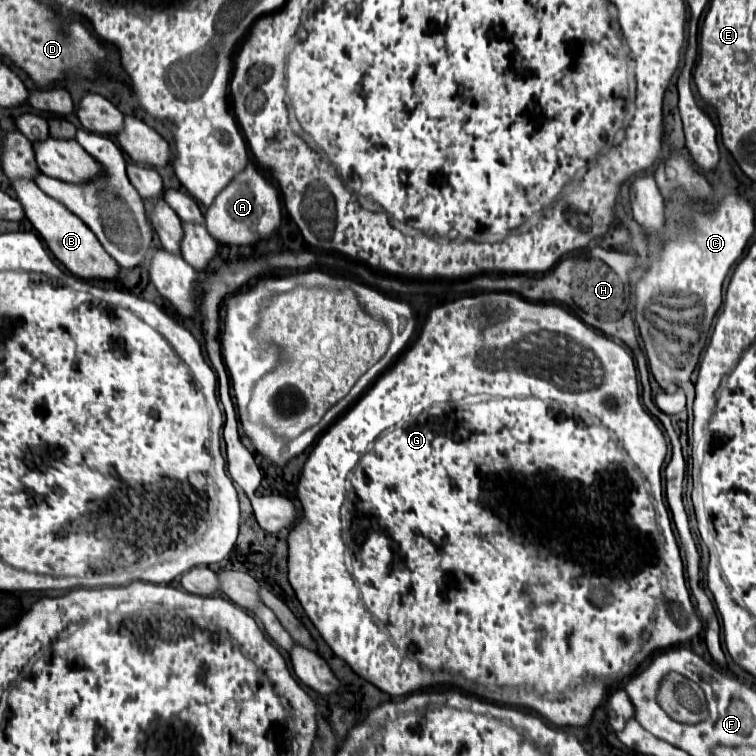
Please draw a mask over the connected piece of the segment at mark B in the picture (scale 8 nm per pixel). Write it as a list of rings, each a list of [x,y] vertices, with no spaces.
[[[16,180],[12,182],[20,204],[26,210],[26,218],[32,222],[32,226],[38,230],[38,234],[44,238],[48,244],[50,252],[74,274],[80,276],[82,280],[116,280],[120,274],[120,266],[116,260],[102,248],[94,232],[78,218],[74,216],[68,208],[64,208],[60,202],[54,198],[46,196],[34,182],[28,180]]]

